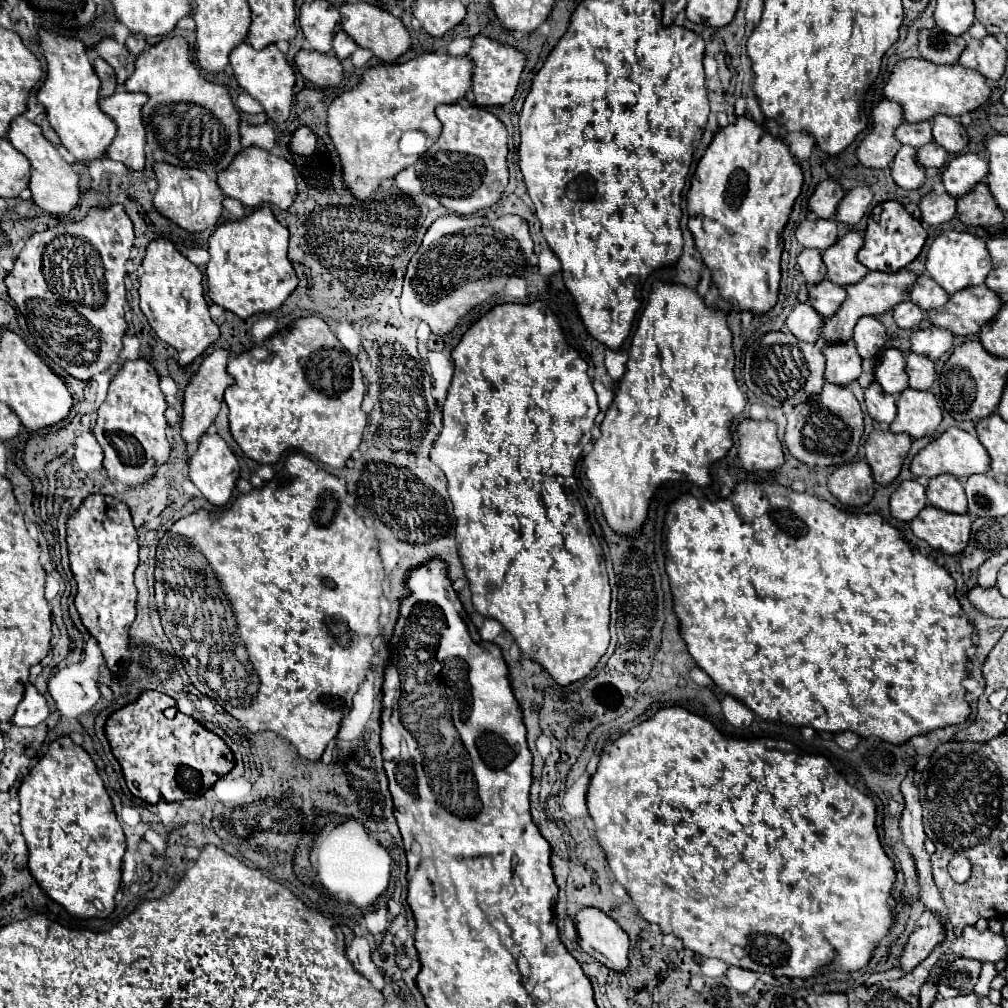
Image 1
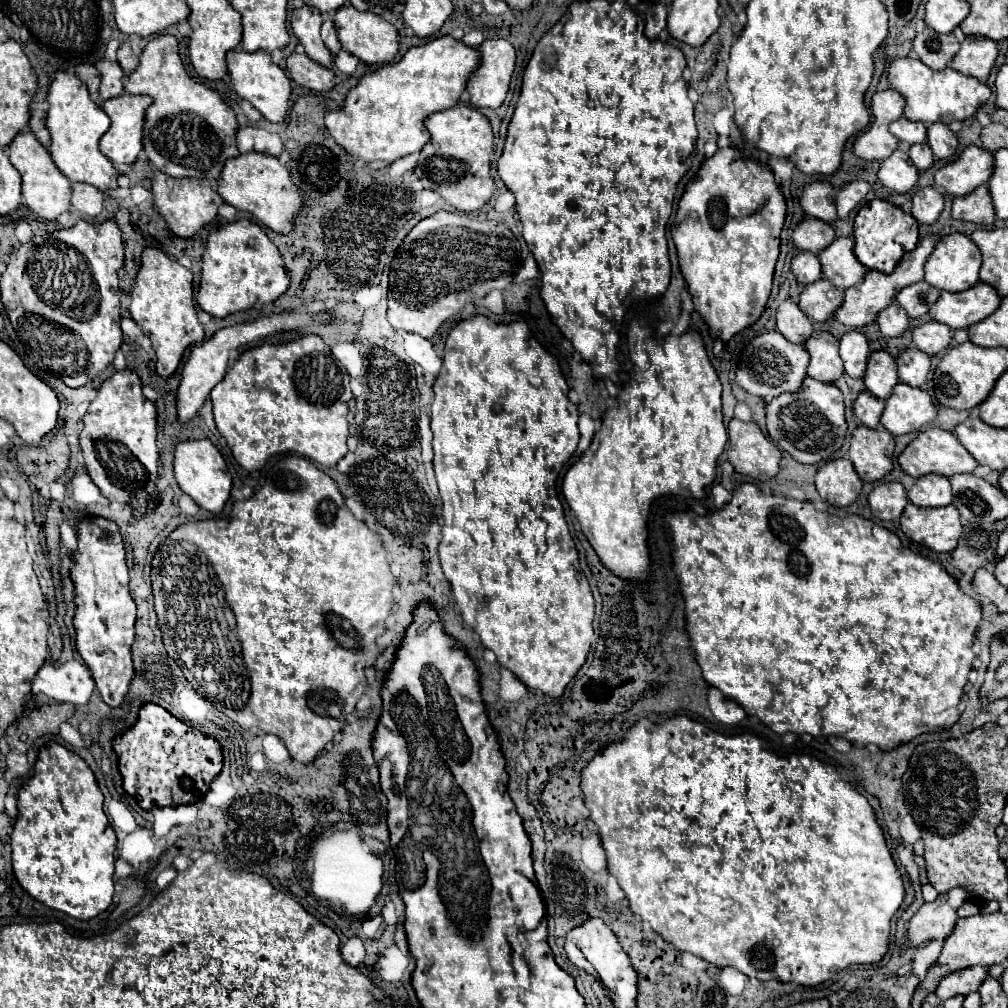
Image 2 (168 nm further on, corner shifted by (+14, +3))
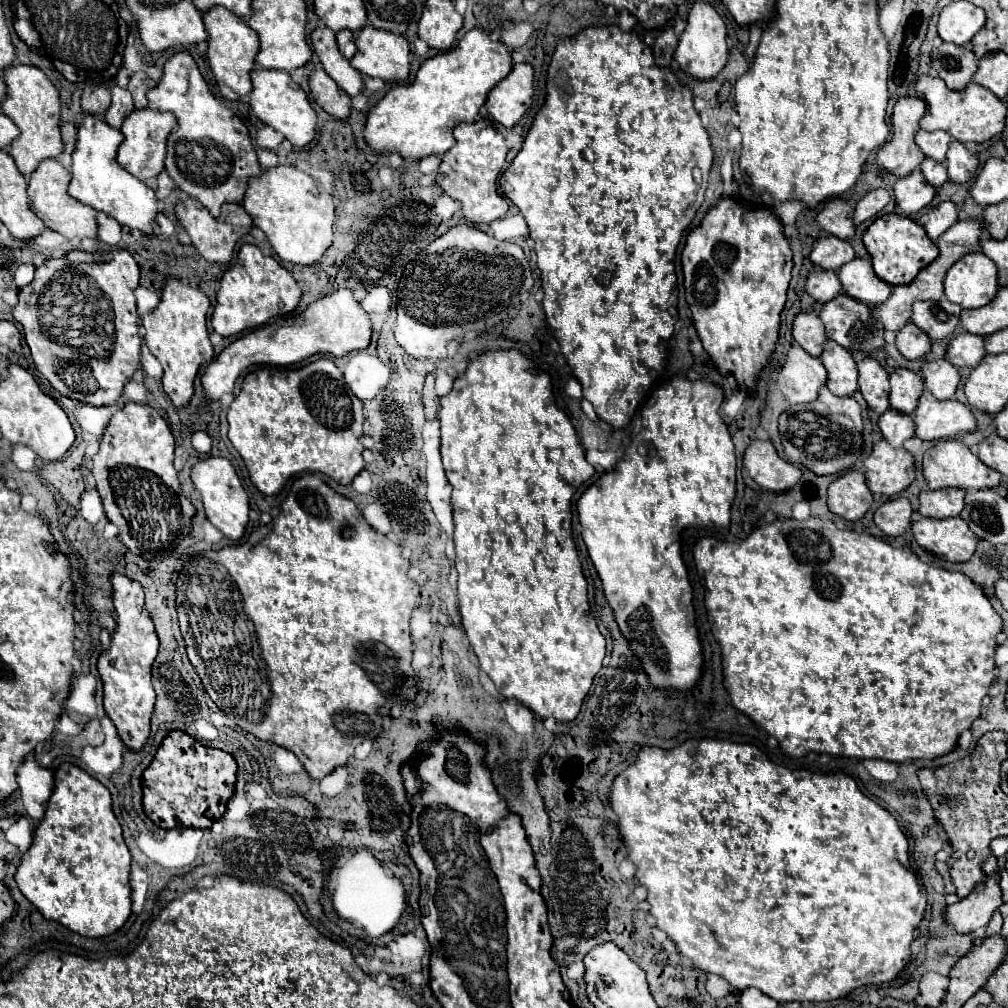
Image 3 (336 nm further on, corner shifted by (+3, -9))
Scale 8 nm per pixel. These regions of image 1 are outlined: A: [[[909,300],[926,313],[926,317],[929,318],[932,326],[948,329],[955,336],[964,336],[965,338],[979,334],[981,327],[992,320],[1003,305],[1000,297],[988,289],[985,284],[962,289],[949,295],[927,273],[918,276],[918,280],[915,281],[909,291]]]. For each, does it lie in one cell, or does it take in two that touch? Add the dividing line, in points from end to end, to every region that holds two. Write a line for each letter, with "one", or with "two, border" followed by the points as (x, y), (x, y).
A: two, border (949, 295), (943, 304), (925, 312)

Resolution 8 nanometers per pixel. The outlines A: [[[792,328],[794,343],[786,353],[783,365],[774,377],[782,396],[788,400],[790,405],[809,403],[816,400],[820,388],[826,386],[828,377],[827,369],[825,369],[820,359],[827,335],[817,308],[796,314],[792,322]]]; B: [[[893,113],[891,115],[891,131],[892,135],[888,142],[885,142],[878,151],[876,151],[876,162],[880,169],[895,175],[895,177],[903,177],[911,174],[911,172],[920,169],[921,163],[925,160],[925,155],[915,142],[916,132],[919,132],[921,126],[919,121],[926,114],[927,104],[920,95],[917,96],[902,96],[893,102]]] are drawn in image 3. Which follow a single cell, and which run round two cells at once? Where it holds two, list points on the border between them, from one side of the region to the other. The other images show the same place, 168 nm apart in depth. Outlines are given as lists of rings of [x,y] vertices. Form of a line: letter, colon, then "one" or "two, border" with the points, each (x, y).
A: two, border (794, 343), (811, 355), (819, 357)
B: one

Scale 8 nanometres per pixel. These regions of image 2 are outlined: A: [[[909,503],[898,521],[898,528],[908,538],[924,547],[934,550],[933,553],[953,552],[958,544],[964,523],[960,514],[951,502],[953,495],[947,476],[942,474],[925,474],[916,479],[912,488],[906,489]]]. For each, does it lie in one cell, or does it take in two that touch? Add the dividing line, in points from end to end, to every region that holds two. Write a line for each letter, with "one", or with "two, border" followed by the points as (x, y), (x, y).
A: two, border (909, 503), (934, 508), (950, 504)

